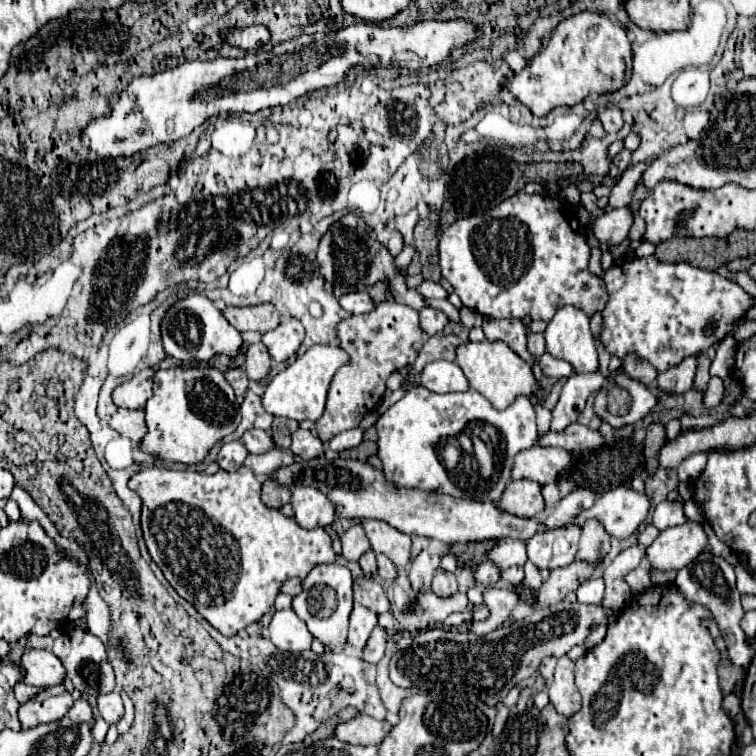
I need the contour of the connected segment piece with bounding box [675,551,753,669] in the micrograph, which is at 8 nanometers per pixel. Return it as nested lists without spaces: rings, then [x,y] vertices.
[[[709,551],[699,553],[699,557],[695,557],[695,561],[687,567],[683,567],[677,573],[675,579],[675,587],[683,593],[683,597],[691,603],[691,605],[703,605],[705,609],[711,611],[725,643],[727,643],[727,655],[731,659],[731,663],[735,667],[743,667],[747,669],[751,659],[753,659],[753,649],[749,647],[743,629],[739,627],[739,621],[743,617],[743,607],[741,607],[741,593],[735,587],[735,571],[733,567],[721,559],[721,557],[713,557]]]

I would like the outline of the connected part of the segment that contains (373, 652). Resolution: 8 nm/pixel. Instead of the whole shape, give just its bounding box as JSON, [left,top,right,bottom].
[363,625,389,663]

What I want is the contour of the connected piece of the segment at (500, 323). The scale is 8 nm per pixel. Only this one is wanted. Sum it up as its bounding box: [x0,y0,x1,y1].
[483,319,535,363]

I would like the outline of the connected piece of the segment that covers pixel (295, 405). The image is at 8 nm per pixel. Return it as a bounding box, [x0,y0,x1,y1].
[263,345,349,421]

